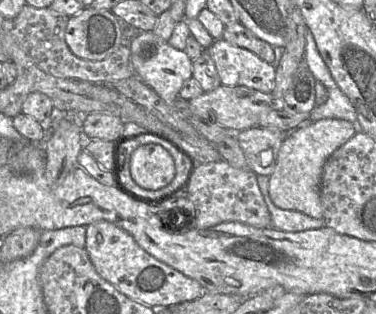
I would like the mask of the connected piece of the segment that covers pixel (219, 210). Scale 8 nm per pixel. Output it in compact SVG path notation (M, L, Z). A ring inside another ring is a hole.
M220 160L206 164L196 164L187 185L177 192L187 197L194 206L194 216L189 228L207 229L223 222L236 221L256 228L271 227L271 215L260 191L257 175L250 169L239 169L227 161Z

